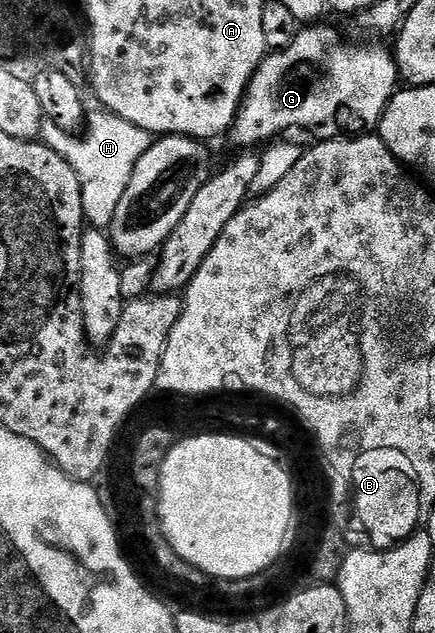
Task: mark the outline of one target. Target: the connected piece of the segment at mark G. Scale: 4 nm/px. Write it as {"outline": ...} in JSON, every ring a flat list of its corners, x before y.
{"outline":[[308,26,297,31,290,46,269,51,265,55,248,83,248,89,244,91,236,121,230,129,230,137,237,144,237,149,255,149,255,144,275,141,291,133,288,132,291,128,301,128,316,136,312,138,322,141,359,136,379,125,386,106,398,91,395,55,380,44,355,44,352,40,343,40,332,28,318,27]]}

